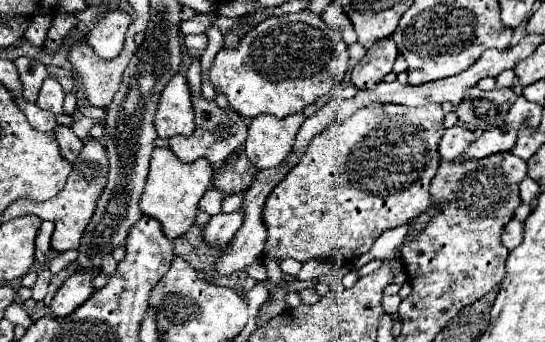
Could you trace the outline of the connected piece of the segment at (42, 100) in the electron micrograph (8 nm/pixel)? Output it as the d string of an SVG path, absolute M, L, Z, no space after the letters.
M47 78L41 86L37 106L43 110L49 110L53 114L62 114L62 96L65 96L62 86L57 80Z

